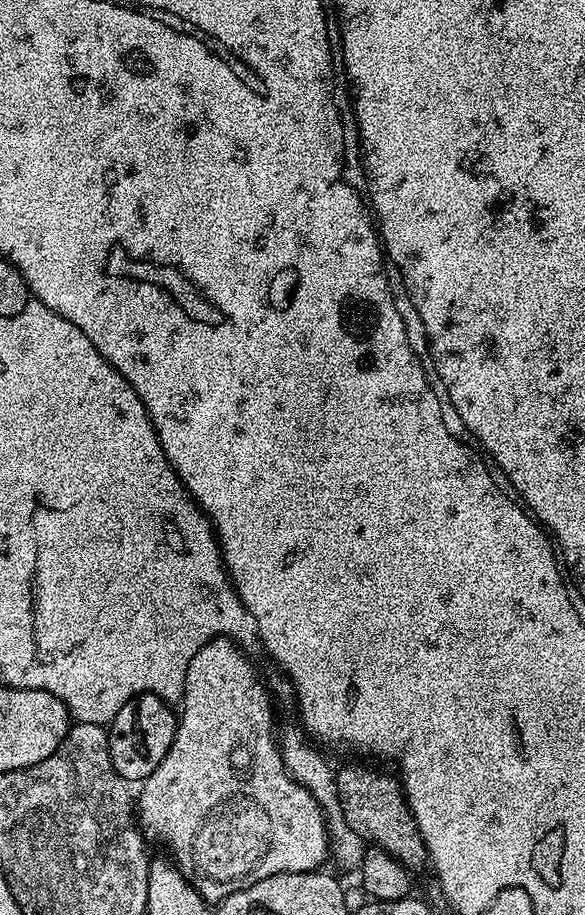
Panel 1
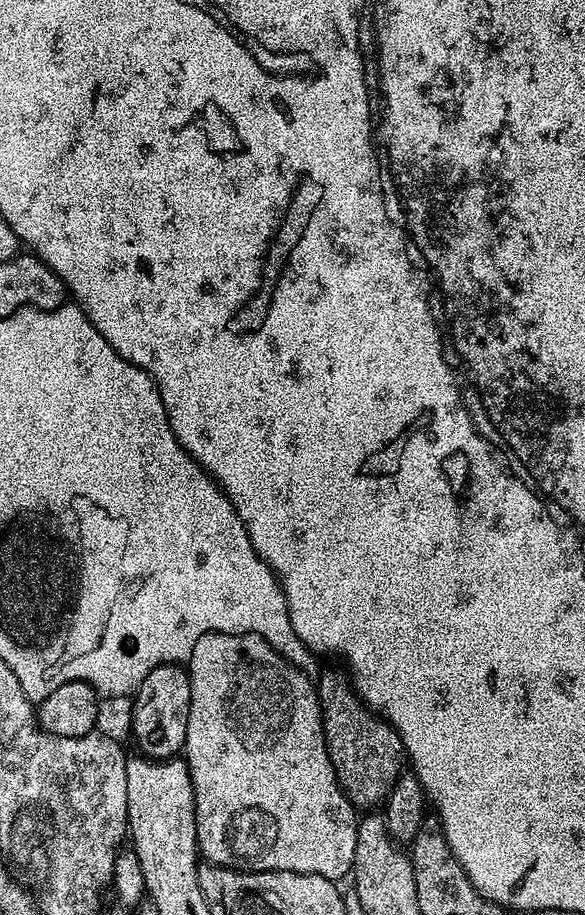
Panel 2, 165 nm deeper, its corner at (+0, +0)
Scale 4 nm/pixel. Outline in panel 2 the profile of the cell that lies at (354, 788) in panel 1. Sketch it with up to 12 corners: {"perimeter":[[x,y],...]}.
{"perimeter":[[343,671],[318,679],[326,750],[353,808],[405,767],[399,734]]}

